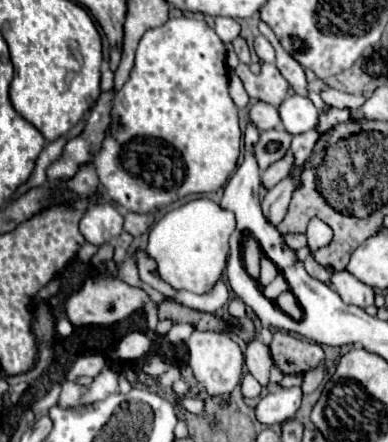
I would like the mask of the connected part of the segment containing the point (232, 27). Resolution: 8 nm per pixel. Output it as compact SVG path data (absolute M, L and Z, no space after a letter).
M215 18L215 32L223 42L231 42L239 36L239 24L233 18Z

